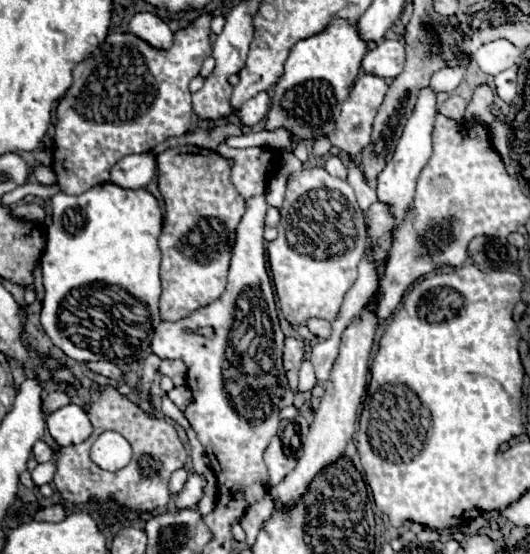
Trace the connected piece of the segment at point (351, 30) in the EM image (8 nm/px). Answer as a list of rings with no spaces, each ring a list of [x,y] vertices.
[[[336,19],[320,35],[298,41],[284,63],[282,77],[274,85],[264,129],[276,131],[284,127],[290,131],[294,145],[328,137],[336,127],[342,103],[350,95],[366,51],[368,43],[362,43],[356,25],[350,25],[344,19]]]

